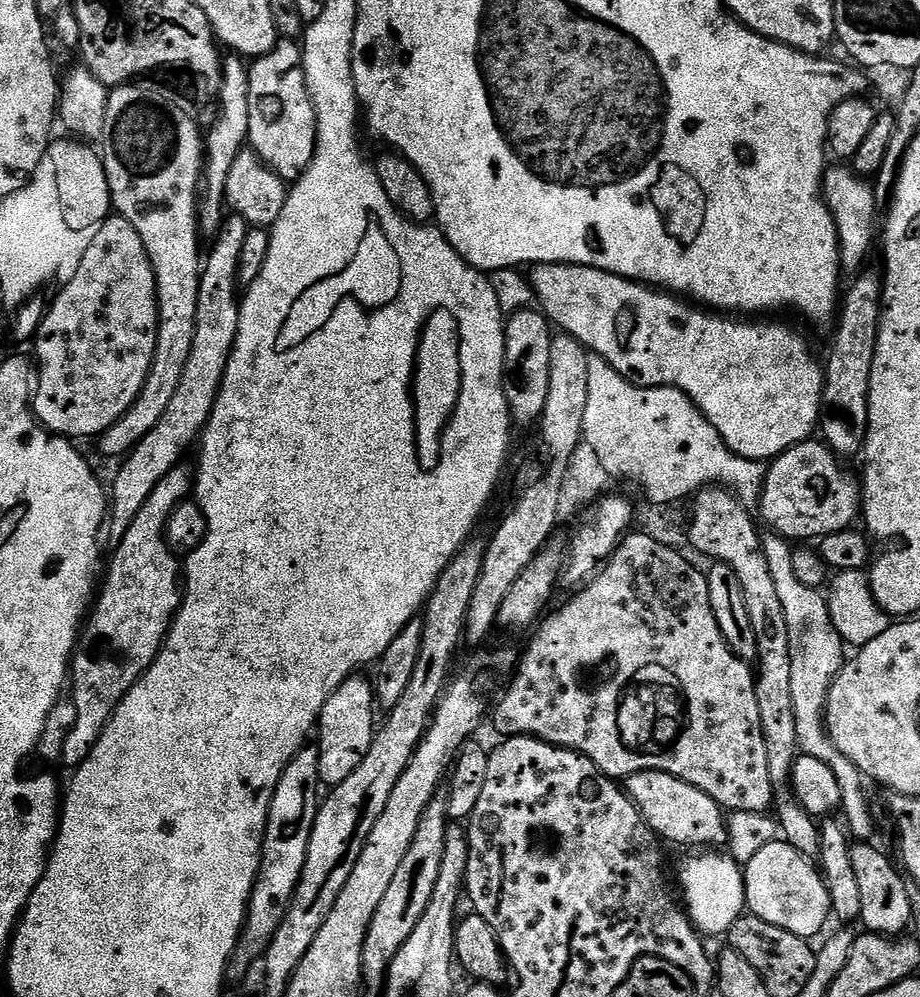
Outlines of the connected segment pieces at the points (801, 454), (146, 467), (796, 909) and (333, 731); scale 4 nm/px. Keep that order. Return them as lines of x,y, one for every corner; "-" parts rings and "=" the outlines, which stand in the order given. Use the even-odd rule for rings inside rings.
816,438
803,440
801,444
787,448
782,455
771,461
766,468
764,492
760,495
758,505
758,511
772,527
769,529
775,530
789,542
816,542
835,532
849,531
862,512
862,488
857,477
855,480
850,473
844,472
839,463
843,464
836,453
831,452
827,444
=
229,215
211,241
212,253
209,256
207,253
200,274
194,350
190,350
190,362
186,362
182,383
174,394
174,402
170,402
166,414
162,414
162,422
158,422
158,426
154,426
154,430
142,438
140,445
128,453
112,488
110,484
110,528
112,524
113,541
120,541
126,534
130,522
134,522
138,510
142,510
146,498
150,498
158,482
162,482
162,478
166,478
166,474
170,474
170,470
177,468
183,461
180,459
184,451
201,439
208,419
212,416
220,389
224,386
226,366
230,362
238,334
241,301
238,292
236,296
236,288
242,245
246,242
249,227
241,216
=
774,839
770,842
770,846
758,850
758,854
754,854
754,858
750,858
750,862
743,865
742,871
744,899
747,911
751,915
762,918
790,934
805,938
813,938
812,936
818,935
827,926
832,916
832,899
828,893
828,887
824,885
821,869
809,857
794,850
794,846
790,846
783,839
=
360,674
349,676
334,694
326,702
326,706
320,711
318,721
318,736
320,732
320,783
324,786
335,786
346,782
354,770
366,758
366,754
372,745
372,737
378,728
376,720
376,694
371,679
363,680

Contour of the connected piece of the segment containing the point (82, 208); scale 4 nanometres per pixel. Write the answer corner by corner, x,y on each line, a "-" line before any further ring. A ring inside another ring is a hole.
62,140
49,147
48,160
54,170
54,193
64,220
74,231
90,232
111,215
114,198
103,161
86,146

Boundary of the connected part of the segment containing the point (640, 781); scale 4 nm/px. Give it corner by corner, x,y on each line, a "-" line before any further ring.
636,772
627,777
626,791
638,806
644,821
656,831
661,841
668,843
669,840
672,844
697,844
700,850
720,850
727,845
728,822
725,809
721,808
720,803
714,798
710,798
710,794
698,790
693,784
665,772

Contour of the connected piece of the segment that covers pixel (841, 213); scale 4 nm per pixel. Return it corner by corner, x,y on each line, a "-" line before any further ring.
836,166
840,168
829,167
824,173
824,182
822,185
822,199
828,205
832,212
832,217
836,223
836,233
840,239
840,267
845,273
852,272
856,274
865,267
864,259
868,256
868,251
872,248
872,239
877,239
878,224
876,228
876,189
865,177
857,174
851,167

